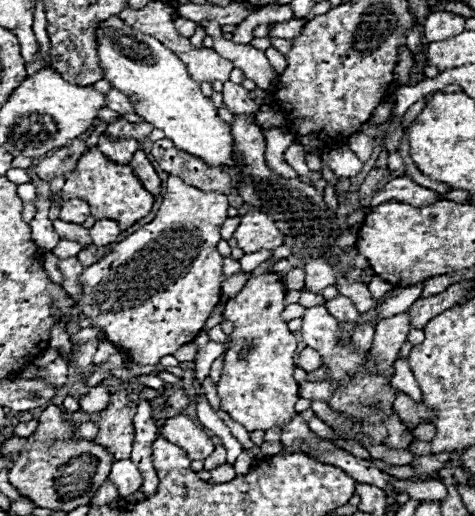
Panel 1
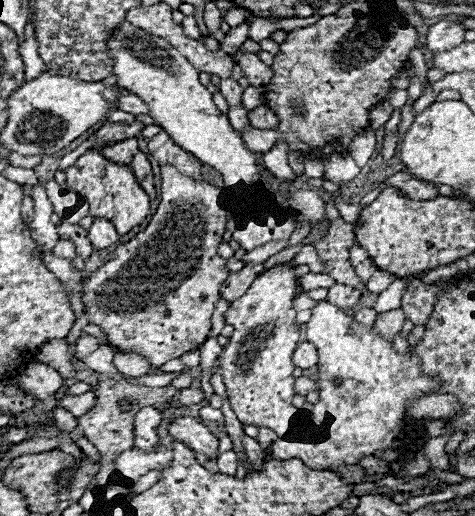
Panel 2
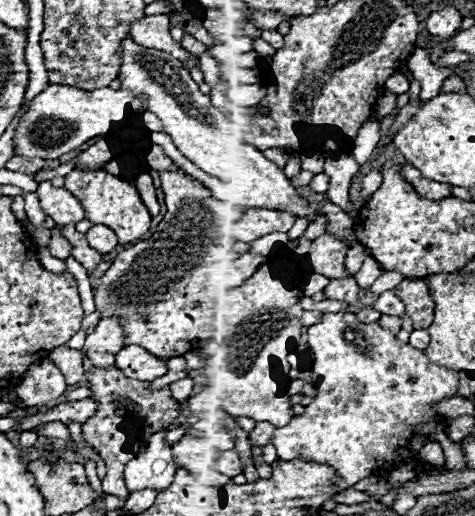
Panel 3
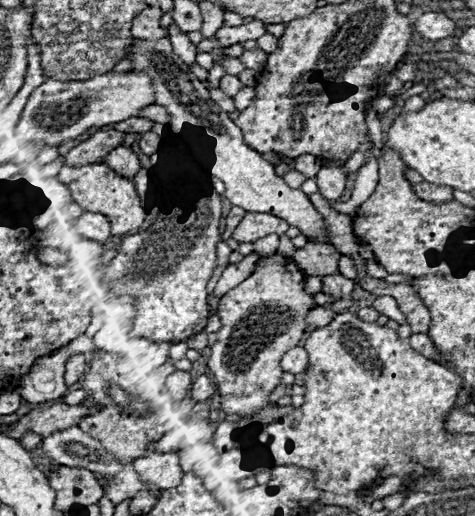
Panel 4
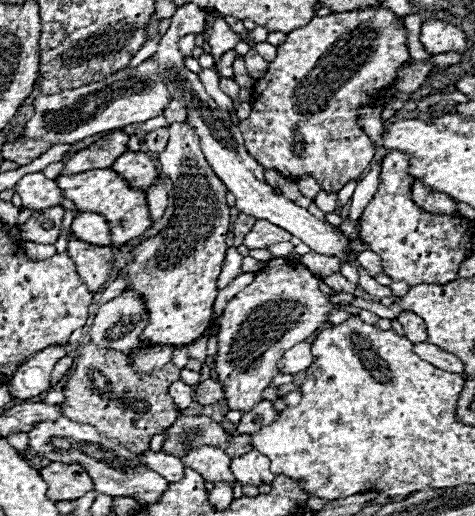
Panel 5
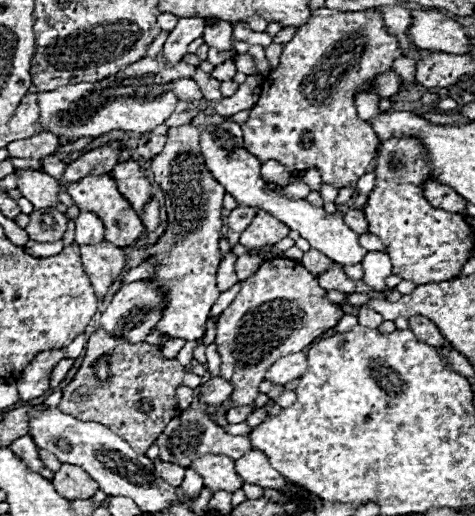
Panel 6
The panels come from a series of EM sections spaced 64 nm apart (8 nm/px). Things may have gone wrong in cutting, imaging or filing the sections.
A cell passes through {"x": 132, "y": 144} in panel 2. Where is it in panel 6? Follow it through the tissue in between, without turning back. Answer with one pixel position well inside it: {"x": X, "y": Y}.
{"x": 130, "y": 175}

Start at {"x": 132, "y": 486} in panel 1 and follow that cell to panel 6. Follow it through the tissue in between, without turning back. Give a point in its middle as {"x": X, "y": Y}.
{"x": 173, "y": 473}

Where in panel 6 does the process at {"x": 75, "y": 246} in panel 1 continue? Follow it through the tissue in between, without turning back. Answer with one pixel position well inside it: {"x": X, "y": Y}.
{"x": 49, "y": 226}

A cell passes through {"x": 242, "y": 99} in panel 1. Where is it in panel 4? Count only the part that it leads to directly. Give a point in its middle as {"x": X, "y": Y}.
{"x": 230, "y": 85}

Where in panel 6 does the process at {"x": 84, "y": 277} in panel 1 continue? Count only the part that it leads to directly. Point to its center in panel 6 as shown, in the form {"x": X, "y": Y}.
{"x": 187, "y": 256}

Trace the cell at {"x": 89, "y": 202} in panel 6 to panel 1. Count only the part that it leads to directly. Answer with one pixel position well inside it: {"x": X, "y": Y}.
{"x": 113, "y": 192}

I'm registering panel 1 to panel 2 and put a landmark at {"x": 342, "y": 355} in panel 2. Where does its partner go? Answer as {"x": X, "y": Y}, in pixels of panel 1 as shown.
{"x": 342, "y": 363}

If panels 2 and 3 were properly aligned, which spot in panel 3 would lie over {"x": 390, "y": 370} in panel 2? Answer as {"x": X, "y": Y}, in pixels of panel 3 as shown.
{"x": 390, "y": 371}

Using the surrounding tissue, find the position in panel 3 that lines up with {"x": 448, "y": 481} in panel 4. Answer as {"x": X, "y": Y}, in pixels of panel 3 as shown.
{"x": 452, "y": 480}

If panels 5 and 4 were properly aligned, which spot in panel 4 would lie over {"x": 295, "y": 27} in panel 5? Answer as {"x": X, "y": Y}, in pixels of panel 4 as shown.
{"x": 297, "y": 18}

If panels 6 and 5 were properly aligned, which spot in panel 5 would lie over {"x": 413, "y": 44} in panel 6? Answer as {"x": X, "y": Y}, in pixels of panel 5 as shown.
{"x": 416, "y": 49}

